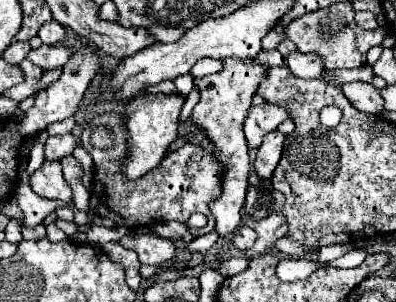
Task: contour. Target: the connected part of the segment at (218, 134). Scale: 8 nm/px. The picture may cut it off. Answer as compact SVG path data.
M224 59L224 69L194 79L194 85L200 91L200 101L194 107L194 125L206 135L206 139L214 145L214 155L224 165L222 173L222 193L216 201L212 201L208 207L212 215L216 217L216 233L218 235L230 235L240 225L240 209L244 205L246 197L246 185L248 185L248 173L250 173L250 159L246 151L246 139L242 135L242 119L246 117L246 111L252 105L252 97L258 91L258 85L268 75L268 65L256 63L256 59Z

